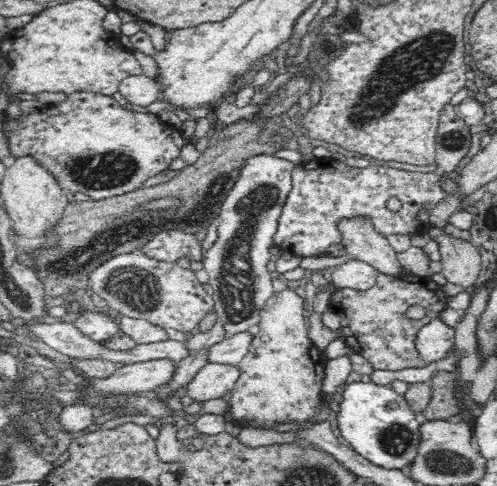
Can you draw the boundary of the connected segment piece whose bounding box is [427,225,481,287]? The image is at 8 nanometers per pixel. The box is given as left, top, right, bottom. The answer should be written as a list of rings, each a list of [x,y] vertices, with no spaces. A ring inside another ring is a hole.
[[[431,225],[427,231],[438,244],[443,265],[442,275],[448,282],[466,287],[474,285],[481,270],[481,254],[471,241],[446,234],[444,227]]]

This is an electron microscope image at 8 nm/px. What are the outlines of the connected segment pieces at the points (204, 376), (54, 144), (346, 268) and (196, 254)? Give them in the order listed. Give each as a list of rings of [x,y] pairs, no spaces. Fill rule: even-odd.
[[[206,363],[186,384],[183,394],[201,403],[228,394],[238,380],[238,369],[232,366]]]
[[[78,90],[55,105],[42,106],[36,112],[22,112],[18,118],[5,114],[1,128],[11,156],[16,159],[32,159],[38,167],[50,173],[64,195],[87,194],[98,201],[134,191],[142,183],[164,172],[172,160],[180,157],[186,143],[182,132],[163,123],[157,115],[129,111],[121,107],[111,95],[93,90]]]
[[[362,260],[351,261],[337,266],[332,274],[332,282],[336,287],[368,290],[377,282],[380,271]]]
[[[160,232],[143,248],[144,253],[162,260],[176,261],[185,257],[190,261],[202,258],[201,244],[195,236],[182,232]]]

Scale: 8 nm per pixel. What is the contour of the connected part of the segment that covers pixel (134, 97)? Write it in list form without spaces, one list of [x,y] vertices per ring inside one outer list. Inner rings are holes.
[[[146,75],[129,76],[119,84],[120,96],[136,106],[152,106],[161,96],[161,83]]]

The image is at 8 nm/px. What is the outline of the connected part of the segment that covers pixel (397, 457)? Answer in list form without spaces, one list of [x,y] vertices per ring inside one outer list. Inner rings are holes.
[[[372,381],[345,384],[342,402],[338,404],[337,420],[342,438],[345,438],[360,456],[378,466],[400,469],[414,458],[420,440],[415,412],[404,396],[388,385]]]

